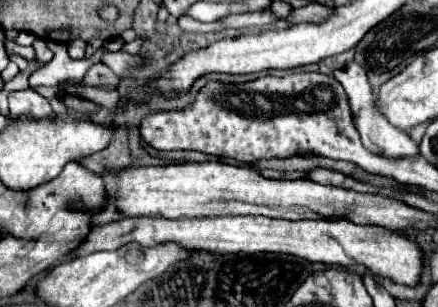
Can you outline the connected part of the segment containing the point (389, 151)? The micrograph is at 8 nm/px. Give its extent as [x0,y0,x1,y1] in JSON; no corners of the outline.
[332,62,420,158]

